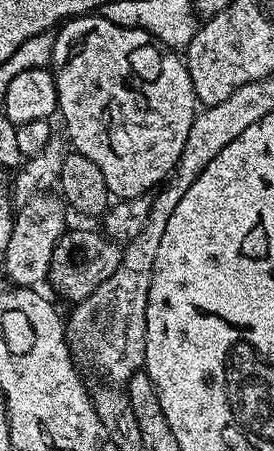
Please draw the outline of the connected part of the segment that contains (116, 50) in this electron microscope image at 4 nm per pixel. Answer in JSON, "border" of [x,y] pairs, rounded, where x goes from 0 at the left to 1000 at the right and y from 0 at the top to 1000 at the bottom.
{"border":[[[255,40],[234,47],[204,64],[201,98],[204,102],[193,104],[186,157],[208,175],[215,257],[237,264],[241,297],[234,295],[234,299],[248,304],[245,310],[263,322],[263,335],[325,346],[332,359],[347,359],[361,368],[361,377],[383,381],[391,412],[416,437],[460,443],[526,437],[533,432],[529,417],[551,415],[558,399],[577,399],[577,404],[599,401],[617,384],[631,379],[635,368],[646,366],[646,350],[668,341],[675,293],[697,288],[697,271],[712,255],[712,237],[704,239],[712,215],[704,211],[704,193],[697,191],[697,173],[675,157],[672,131],[653,129],[642,113],[620,111],[606,98],[588,98],[566,82],[529,78],[522,67],[504,62],[438,62],[420,58],[420,49],[391,49],[365,40]]]}

